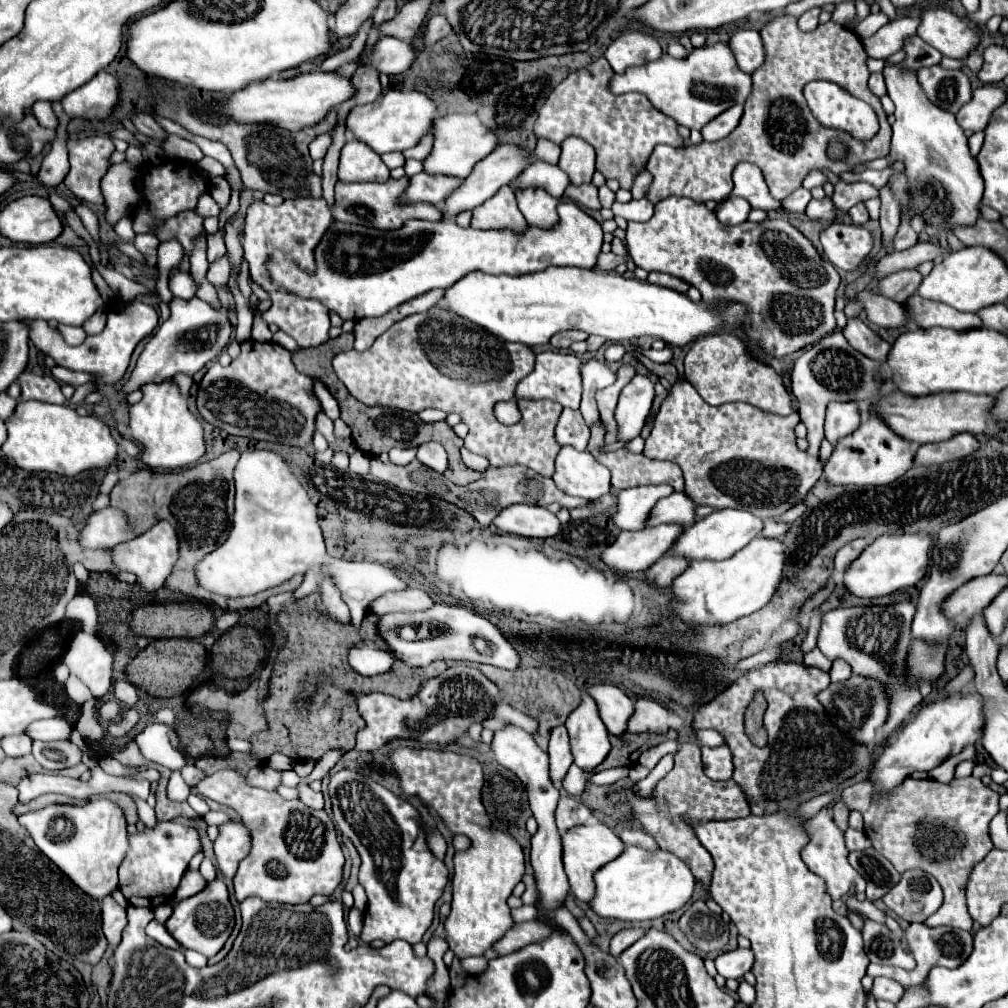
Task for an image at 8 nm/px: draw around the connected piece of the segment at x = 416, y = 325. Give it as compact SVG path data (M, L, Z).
M435 306L429 312L411 314L395 322L365 352L351 350L351 352L341 352L333 358L333 368L339 380L347 386L347 390L355 398L361 398L361 402L365 402L367 406L381 404L381 406L393 406L409 412L421 412L425 408L441 408L445 412L457 412L461 414L463 422L469 426L469 434L465 438L467 450L485 456L491 466L521 464L535 470L541 476L551 476L555 470L553 466L555 456L559 452L559 446L553 438L553 430L561 414L561 404L549 400L517 400L521 420L513 426L501 424L493 414L493 406L497 402L505 402L513 398L517 382L533 370L533 364L535 364L535 354L529 346L507 342L487 332L485 328L475 326L469 320L463 320L461 316L453 314L445 306Z

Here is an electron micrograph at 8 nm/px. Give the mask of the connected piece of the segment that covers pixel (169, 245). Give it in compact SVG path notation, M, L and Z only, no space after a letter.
M167 240L167 242L161 242L159 246L159 298L162 302L168 303L172 298L173 294L171 293L168 280L169 272L175 270L181 260L185 256L185 250L183 246L177 242L177 240Z

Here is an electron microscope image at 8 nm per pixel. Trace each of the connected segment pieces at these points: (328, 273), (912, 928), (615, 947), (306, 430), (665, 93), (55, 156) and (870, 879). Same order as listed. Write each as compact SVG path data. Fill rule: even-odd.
M559 202L557 214L559 222L553 228L527 226L523 232L507 228L471 230L461 228L453 220L409 220L401 230L391 232L333 222L315 250L317 274L301 272L299 266L293 266L293 262L289 262L285 254L277 254L277 250L271 250L269 272L279 286L301 294L301 298L325 302L325 306L339 312L343 320L381 316L401 302L433 288L451 288L457 280L475 270L485 274L529 274L549 266L593 268L603 244L601 224L573 202Z
M909 924L907 930L903 932L907 944L909 944L909 952L913 954L913 958L917 960L915 970L903 970L896 967L888 967L880 964L870 963L867 967L867 975L871 978L877 976L885 976L891 978L895 982L899 982L903 988L913 988L913 986L923 986L923 982L927 980L927 974L933 966L945 966L945 968L959 968L971 954L973 950L973 936L967 930L955 930L951 926L937 926L937 928L929 928L925 924Z
M621 930L619 934L613 936L611 940L611 946L609 946L609 954L611 956L619 956L623 950L627 950L633 942L637 942L645 932L643 930Z
M243 342L239 358L235 358L227 368L215 362L203 376L197 392L197 410L205 422L225 430L233 436L247 436L253 440L271 440L289 446L307 446L315 432L315 416L319 412L319 400L313 394L313 380L301 374L291 360L291 352L275 342Z
M717 42L711 46L695 48L687 58L681 58L681 60L675 60L675 58L663 54L657 62L649 62L645 66L633 66L625 74L615 74L613 82L611 82L611 90L615 94L641 92L649 98L649 102L653 102L653 106L659 112L667 114L677 124L701 130L709 120L713 120L727 108L731 108L735 104L743 104L753 90L753 80L751 80L751 74L739 70L735 54L729 48L729 44ZM695 84L719 88L723 94L717 94L715 98L695 96L693 94Z
M53 102L53 112L59 118L59 126L57 126L57 136L51 144L49 154L43 158L41 170L39 170L36 178L39 182L43 182L47 188L55 188L63 182L65 174L69 172L69 162L67 162L67 124L69 124L69 116L63 112L61 102Z
M875 848L859 850L849 854L849 864L865 878L867 882L867 900L883 898L901 878L893 864L883 858Z

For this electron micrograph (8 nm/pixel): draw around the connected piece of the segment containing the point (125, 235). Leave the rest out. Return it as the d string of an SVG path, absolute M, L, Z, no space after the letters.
M129 216L121 218L121 222L115 224L115 232L119 234L121 240L125 240L125 242L133 242L135 232L133 232L133 228L131 228L131 218L129 218Z

